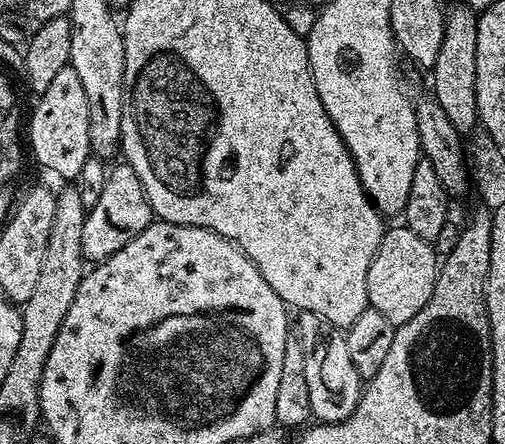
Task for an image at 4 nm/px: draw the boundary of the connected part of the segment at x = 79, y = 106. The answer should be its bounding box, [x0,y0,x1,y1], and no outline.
[26,64,92,180]

